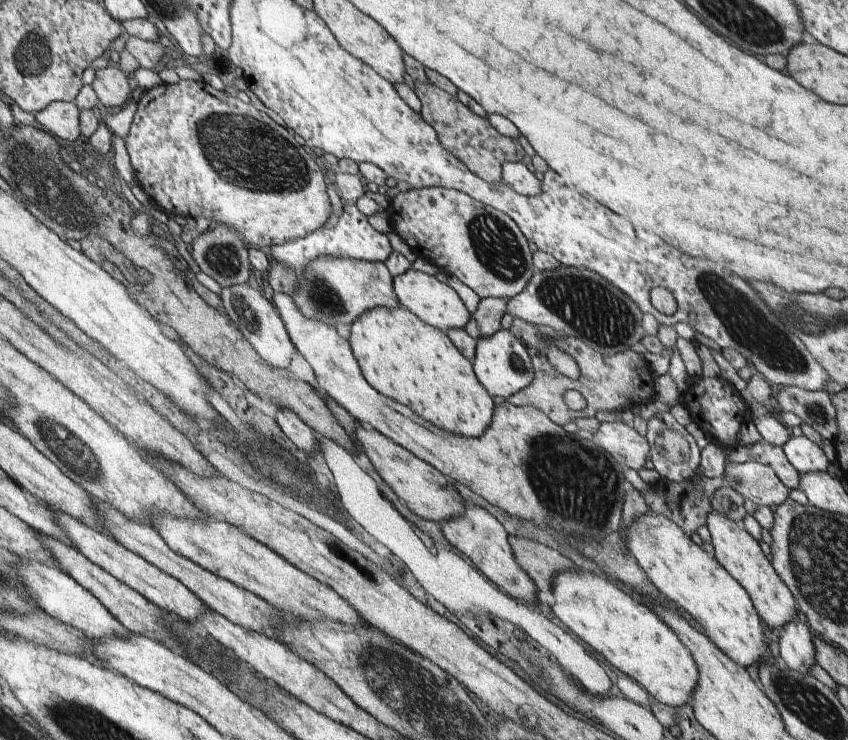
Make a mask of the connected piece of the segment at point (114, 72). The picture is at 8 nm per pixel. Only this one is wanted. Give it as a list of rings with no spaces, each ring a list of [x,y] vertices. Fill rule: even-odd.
[[[113,64],[97,70],[92,86],[100,102],[116,110],[122,108],[131,89],[128,88],[128,78],[124,76],[121,67]]]

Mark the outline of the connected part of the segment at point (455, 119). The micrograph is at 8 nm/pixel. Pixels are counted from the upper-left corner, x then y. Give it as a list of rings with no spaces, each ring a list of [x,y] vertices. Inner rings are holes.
[[[415,81],[414,92],[421,102],[422,118],[434,128],[438,135],[441,145],[458,160],[461,160],[475,175],[478,175],[482,180],[494,185],[502,182],[501,176],[502,165],[508,161],[510,163],[520,163],[524,155],[522,145],[515,138],[510,138],[500,134],[498,130],[492,126],[492,123],[482,114],[471,111],[460,99],[456,96],[448,94],[439,86],[430,83],[429,81]]]

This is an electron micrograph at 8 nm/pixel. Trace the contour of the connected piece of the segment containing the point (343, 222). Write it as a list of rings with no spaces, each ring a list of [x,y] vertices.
[[[348,203],[344,206],[344,213],[340,218],[335,219],[334,228],[319,228],[304,238],[297,238],[281,245],[272,245],[271,250],[273,260],[291,266],[298,274],[318,257],[350,257],[356,260],[382,262],[393,253],[388,237],[368,223],[368,217],[360,212],[356,203]]]

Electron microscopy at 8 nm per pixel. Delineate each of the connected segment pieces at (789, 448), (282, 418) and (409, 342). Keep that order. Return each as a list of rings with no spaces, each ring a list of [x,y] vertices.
[[[791,436],[784,444],[783,451],[790,461],[790,464],[800,473],[807,473],[810,471],[826,471],[831,470],[832,457],[829,451],[822,450],[821,446],[806,436],[801,437]]]
[[[280,407],[277,410],[275,421],[279,424],[284,434],[290,438],[300,450],[314,452],[318,442],[314,432],[293,410]]]
[[[377,306],[362,313],[351,324],[349,342],[365,378],[376,390],[409,406],[434,426],[463,437],[479,437],[491,423],[495,403],[489,392],[480,384],[473,363],[454,346],[447,333],[428,325],[406,307]]]

